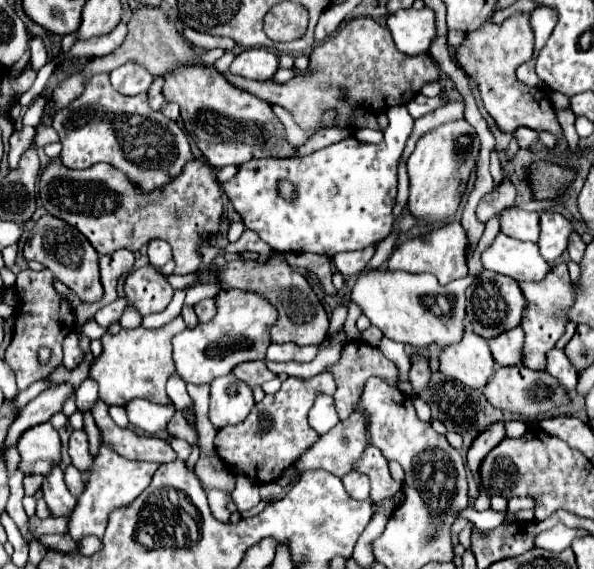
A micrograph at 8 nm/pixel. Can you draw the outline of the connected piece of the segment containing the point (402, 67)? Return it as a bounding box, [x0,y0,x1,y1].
[223,17,439,129]

